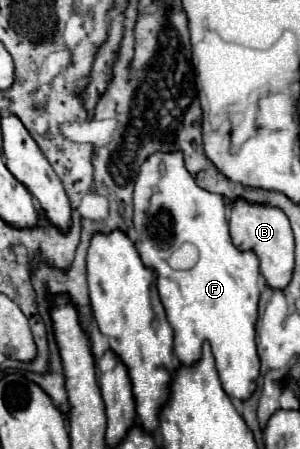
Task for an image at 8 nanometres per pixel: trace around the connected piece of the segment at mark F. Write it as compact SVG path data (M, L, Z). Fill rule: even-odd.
M156 152L144 162L134 186L134 230L136 250L144 266L156 272L156 288L166 318L174 328L174 354L180 364L196 364L202 356L202 342L208 340L224 392L248 400L260 374L256 320L261 273L256 254L240 252L230 240L224 198L196 186L194 178L184 170L180 152ZM184 242L198 248L200 260L192 270L172 270L166 258Z

